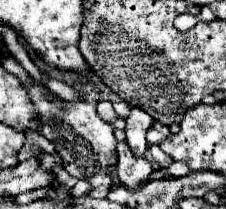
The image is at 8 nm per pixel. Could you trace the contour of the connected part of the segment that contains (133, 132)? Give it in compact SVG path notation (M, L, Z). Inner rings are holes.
M133 107L129 117L127 117L127 127L125 127L125 133L127 133L127 145L131 147L131 151L135 155L143 155L145 149L147 149L147 141L145 141L145 133L149 131L149 127L153 127L155 119L149 117L145 111Z

